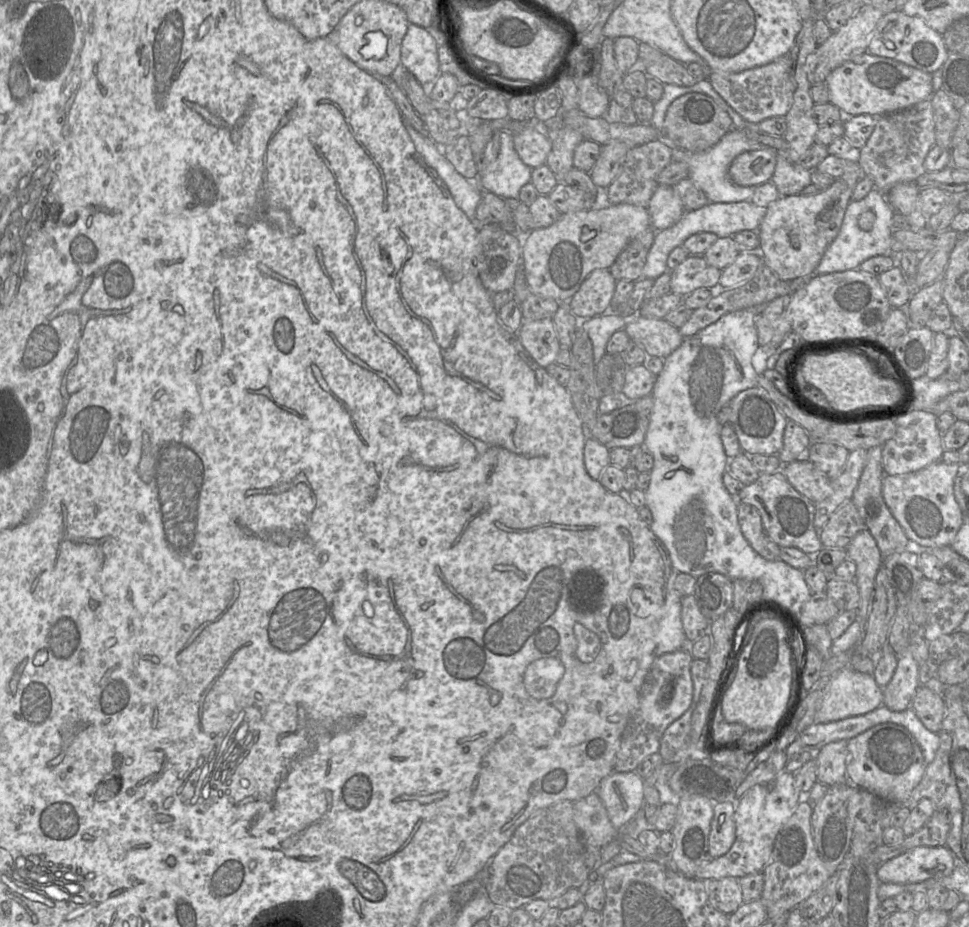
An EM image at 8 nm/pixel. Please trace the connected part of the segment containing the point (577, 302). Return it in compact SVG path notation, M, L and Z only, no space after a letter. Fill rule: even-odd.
M609 269L592 271L568 301L573 314L586 320L609 312L616 282Z

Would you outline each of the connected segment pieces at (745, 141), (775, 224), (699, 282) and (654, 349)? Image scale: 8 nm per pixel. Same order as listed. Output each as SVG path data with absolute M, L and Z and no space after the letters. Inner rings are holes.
M733 127L716 145L705 151L690 152L681 148L673 148L672 160L682 161L688 165L688 178L705 193L710 202L750 201L757 186L740 186L734 183L729 175L729 167L739 154L764 148L770 147L748 139L741 131Z
M856 160L824 191L818 194L779 196L771 202L758 229L763 263L780 279L809 278L841 228L853 190L865 176Z
M688 255L669 271L671 292L685 297L700 288L718 289L722 270L709 265L702 255Z
M640 315L628 320L624 330L648 356L665 359L683 342L679 329L665 319L646 318Z

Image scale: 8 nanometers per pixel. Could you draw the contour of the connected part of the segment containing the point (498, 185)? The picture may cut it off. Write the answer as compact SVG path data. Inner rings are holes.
M501 131L497 159L482 171L478 186L502 198L518 198L520 189L531 181L532 168L520 159L514 148L513 133Z

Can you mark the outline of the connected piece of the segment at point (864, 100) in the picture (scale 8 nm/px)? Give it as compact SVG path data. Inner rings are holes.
M868 51L831 71L825 85L829 92L829 102L838 107L844 117L859 114L881 116L896 112L930 99L934 93L931 73Z

